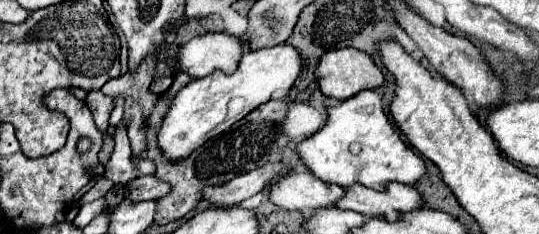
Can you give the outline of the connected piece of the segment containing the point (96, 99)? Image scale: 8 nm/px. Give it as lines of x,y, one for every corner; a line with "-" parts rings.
100,90
98,92
88,92
86,104
92,110
96,126
100,126
100,130
104,130
104,134
106,134
108,118
110,118
110,112
112,112
112,98
106,98

